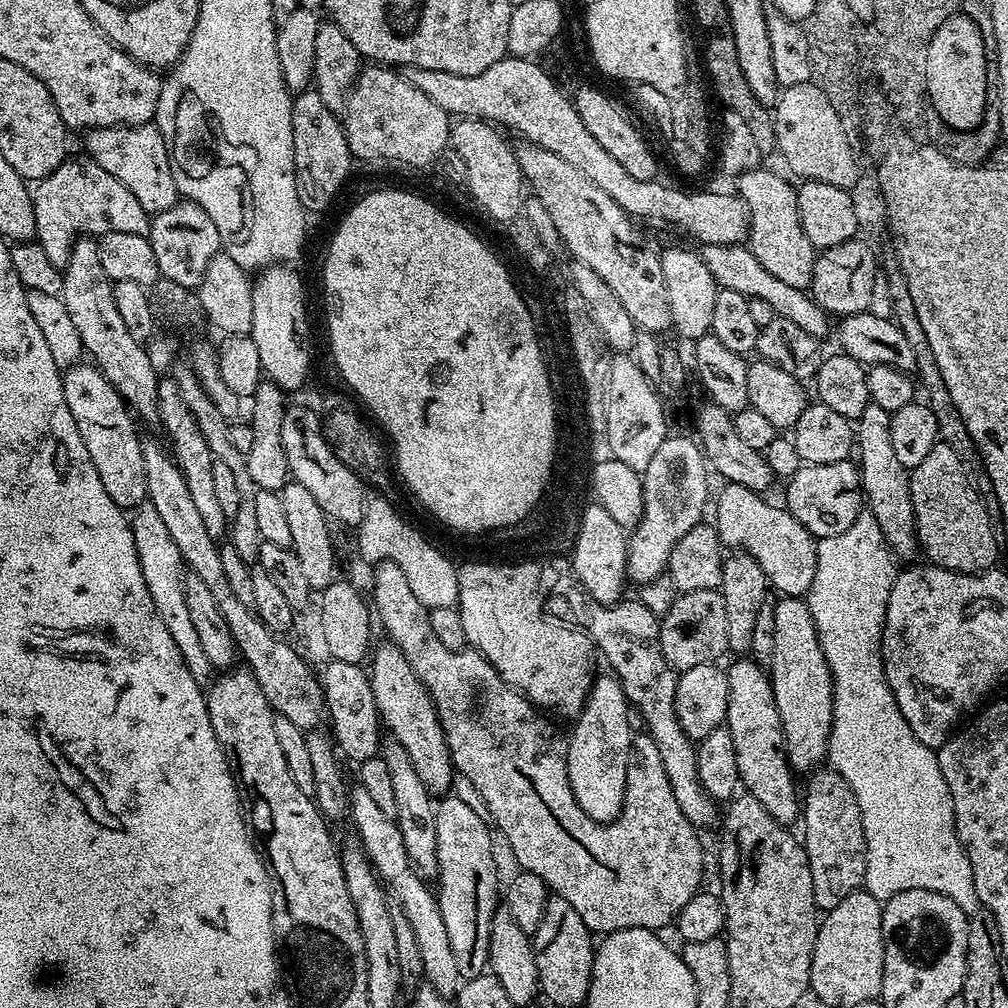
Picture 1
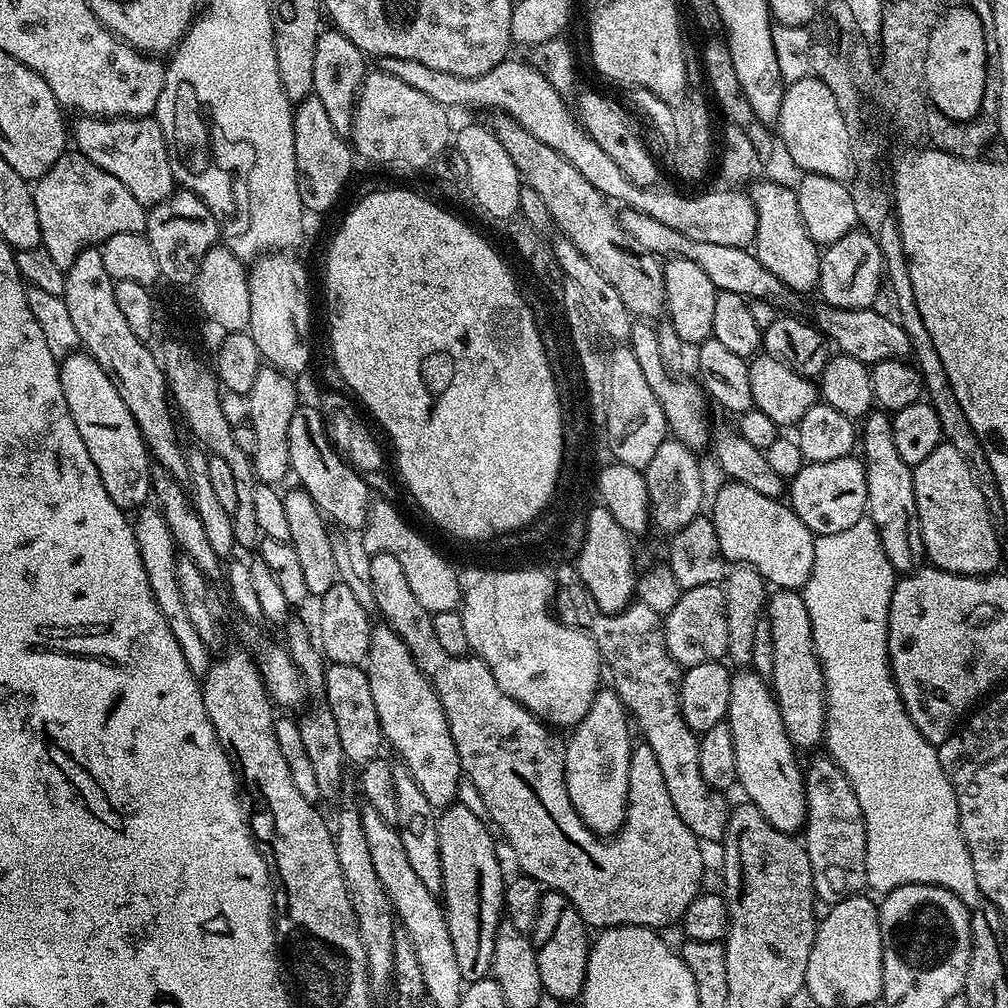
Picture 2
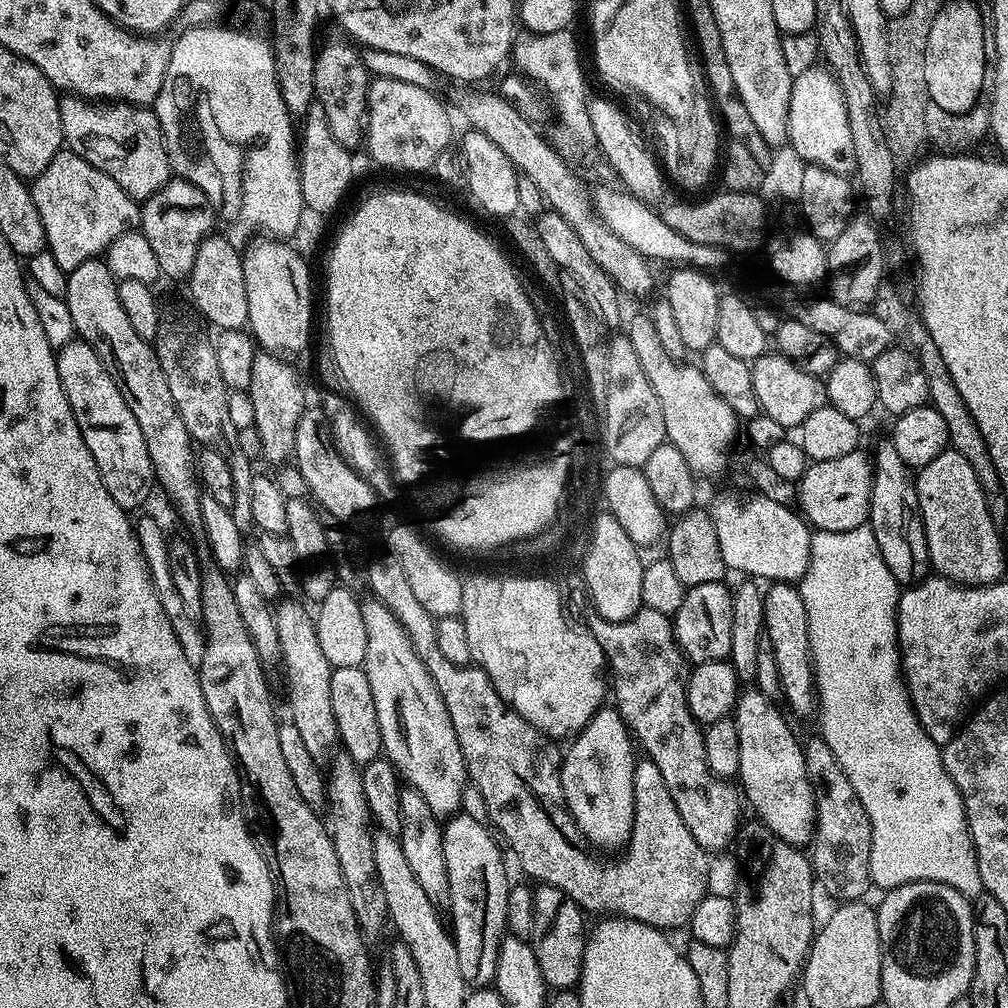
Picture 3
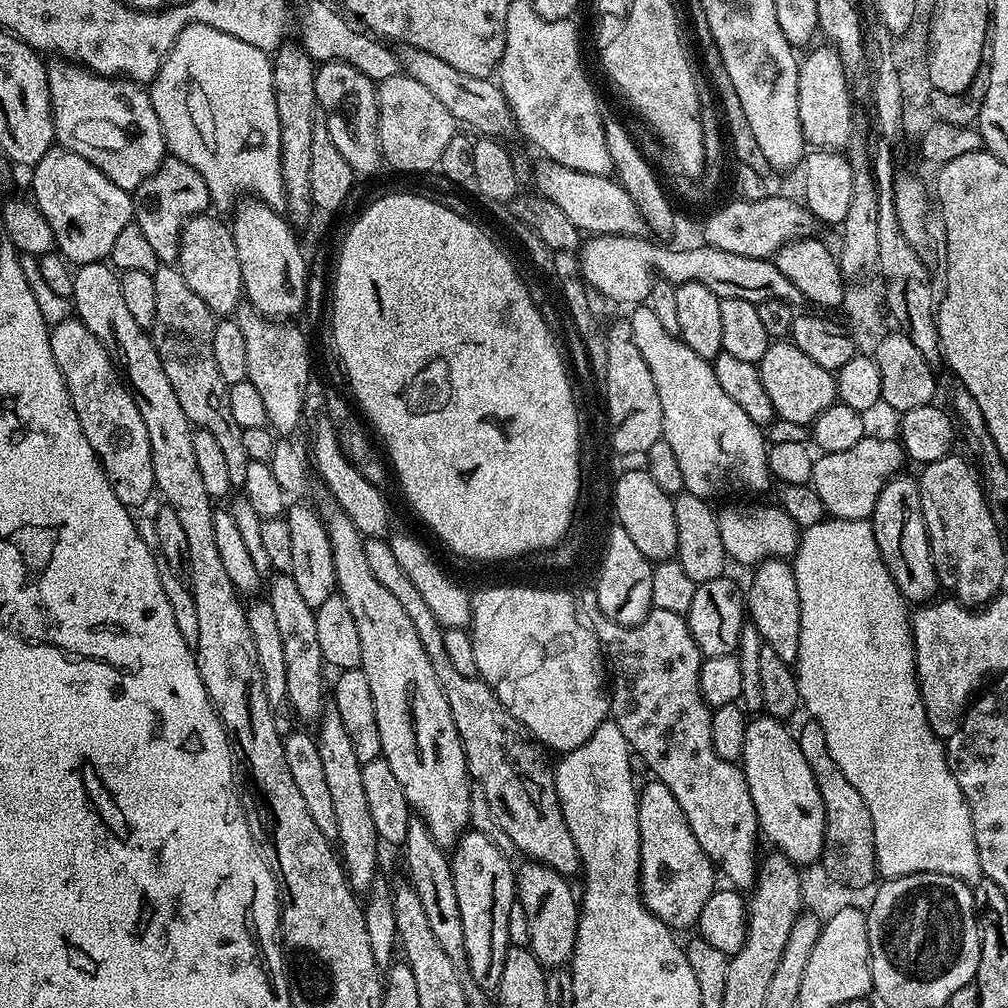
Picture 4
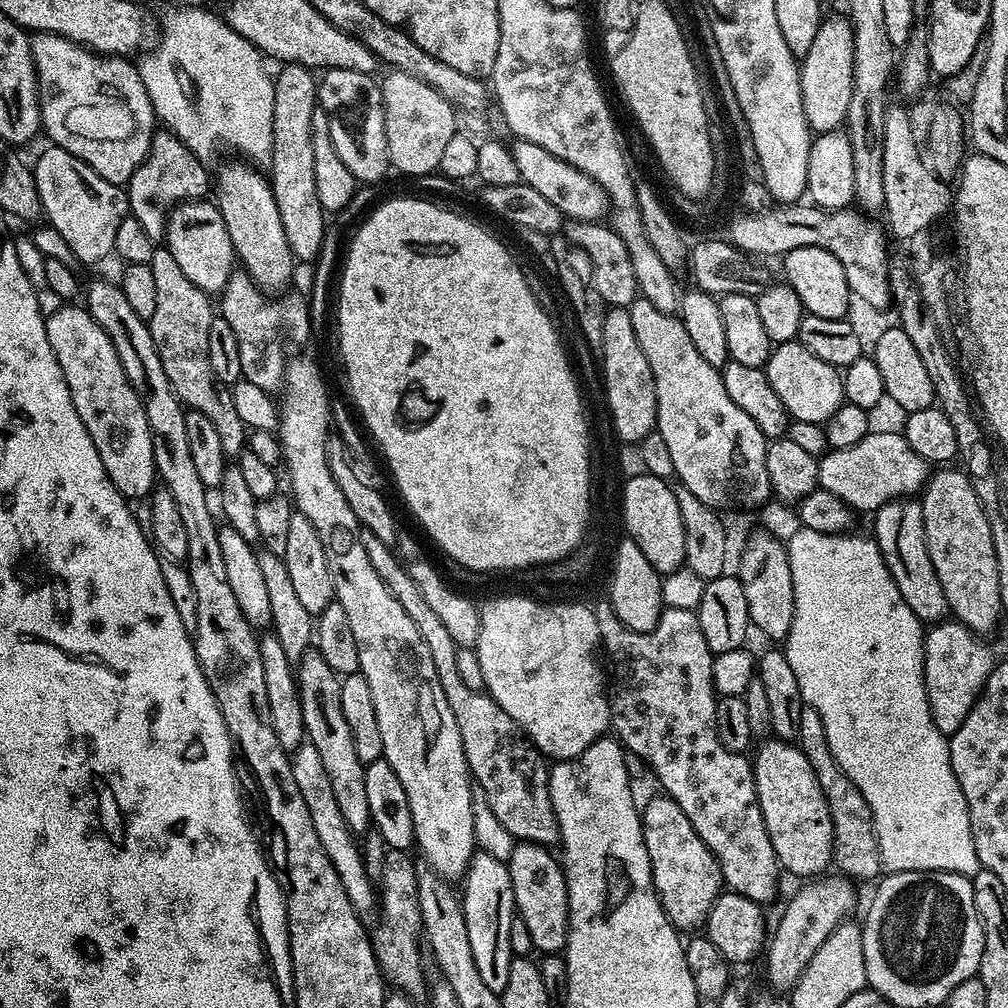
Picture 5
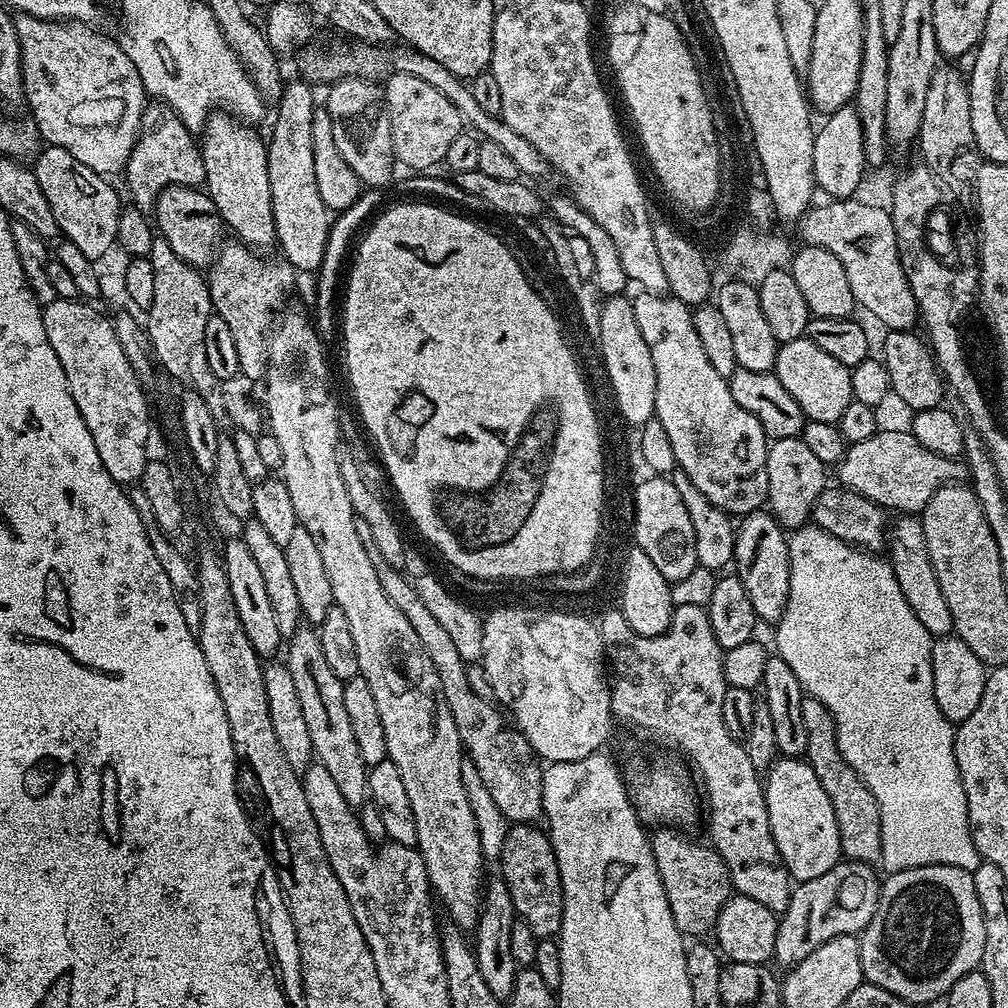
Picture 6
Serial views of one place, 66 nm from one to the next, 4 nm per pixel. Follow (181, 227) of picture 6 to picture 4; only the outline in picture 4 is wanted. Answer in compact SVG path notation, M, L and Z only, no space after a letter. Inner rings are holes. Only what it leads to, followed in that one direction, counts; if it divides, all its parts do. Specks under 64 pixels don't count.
M213 214L191 216L180 235L180 259L178 267L186 286L210 306L213 316L228 318L241 307L244 296L242 270L238 266L238 249L234 246L231 227L223 224Z

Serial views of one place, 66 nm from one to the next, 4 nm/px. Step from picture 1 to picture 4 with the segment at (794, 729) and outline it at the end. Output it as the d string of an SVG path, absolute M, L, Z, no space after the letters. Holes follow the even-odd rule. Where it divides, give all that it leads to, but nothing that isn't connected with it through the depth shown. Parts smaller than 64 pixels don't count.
M769 558L755 565L752 585L746 588L746 612L750 623L764 640L764 647L774 650L782 662L795 665L798 658L798 634L802 610L798 602L798 582L793 565L784 558Z

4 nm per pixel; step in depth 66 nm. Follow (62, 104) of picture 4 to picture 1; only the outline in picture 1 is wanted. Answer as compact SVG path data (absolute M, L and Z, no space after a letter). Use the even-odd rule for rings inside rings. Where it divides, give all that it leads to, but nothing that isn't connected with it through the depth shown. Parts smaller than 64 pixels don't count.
M155 123L133 124L118 128L93 128L87 133L87 155L92 157L102 170L114 174L126 190L149 212L155 214L162 210L170 210L178 202L178 193L174 174L170 170L170 158L166 150L166 142L156 128Z

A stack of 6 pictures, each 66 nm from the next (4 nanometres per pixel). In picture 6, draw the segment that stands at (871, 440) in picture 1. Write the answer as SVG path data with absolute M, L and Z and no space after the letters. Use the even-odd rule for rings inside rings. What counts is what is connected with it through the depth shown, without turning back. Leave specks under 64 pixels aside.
M908 514L897 517L890 528L886 556L894 570L894 578L898 578L898 587L906 597L910 610L914 610L918 622L926 626L926 630L933 638L949 635L952 632L950 606L942 594L942 586L938 586L938 574L934 574L934 566L930 562L930 550L926 546L923 519Z

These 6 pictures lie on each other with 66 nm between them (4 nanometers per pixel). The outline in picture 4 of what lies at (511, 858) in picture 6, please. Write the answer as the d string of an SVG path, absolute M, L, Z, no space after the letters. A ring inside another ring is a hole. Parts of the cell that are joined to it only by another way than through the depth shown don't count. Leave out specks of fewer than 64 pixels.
M524 862L524 865L515 869L516 874L516 899L528 919L530 942L534 958L543 964L545 969L559 969L567 965L572 959L580 905L577 893L572 893L572 888L567 879L550 866L535 862Z

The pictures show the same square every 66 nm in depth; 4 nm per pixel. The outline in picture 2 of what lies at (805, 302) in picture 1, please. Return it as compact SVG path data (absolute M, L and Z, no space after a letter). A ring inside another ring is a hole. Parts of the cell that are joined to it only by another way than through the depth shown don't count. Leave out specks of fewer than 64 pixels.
M625 207L624 213L619 213L618 221L620 227L623 228L627 236L631 236L637 248L643 248L644 251L652 253L657 258L679 258L694 262L694 266L702 266L702 270L706 270L706 274L710 274L710 282L714 282L714 286L722 292L733 292L739 296L747 296L749 301L765 300L770 302L778 310L788 310L794 299L794 293L779 280L774 278L774 274L770 274L770 270L766 270L766 266L762 266L762 262L758 262L755 251L748 248L735 248L734 246L718 246L715 242L694 242L694 238L686 238L686 234L678 234L678 230L670 230L670 226L658 222L655 218L650 218L646 214L642 214L634 208Z

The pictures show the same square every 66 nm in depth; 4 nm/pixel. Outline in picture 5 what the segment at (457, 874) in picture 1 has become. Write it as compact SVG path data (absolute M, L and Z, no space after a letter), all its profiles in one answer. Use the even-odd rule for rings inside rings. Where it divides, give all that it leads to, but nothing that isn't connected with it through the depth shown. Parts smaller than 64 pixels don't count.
M478 850L470 858L468 869L464 871L463 884L462 903L466 918L466 931L470 937L470 951L474 954L474 963L478 966L478 974L482 977L484 985L494 990L494 994L500 997L506 990L506 981L510 975L510 962L514 959L510 950L510 922L518 915L514 902L514 886L510 886L510 870L505 861Z

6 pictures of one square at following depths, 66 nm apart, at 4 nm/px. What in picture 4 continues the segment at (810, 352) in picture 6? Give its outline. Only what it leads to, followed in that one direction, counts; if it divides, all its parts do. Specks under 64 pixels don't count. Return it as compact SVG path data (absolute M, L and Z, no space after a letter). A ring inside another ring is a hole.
M780 338L769 343L758 367L762 386L766 394L770 394L770 402L779 419L808 426L818 418L818 414L822 414L822 410L837 403L835 375L806 358L806 354L787 339Z

